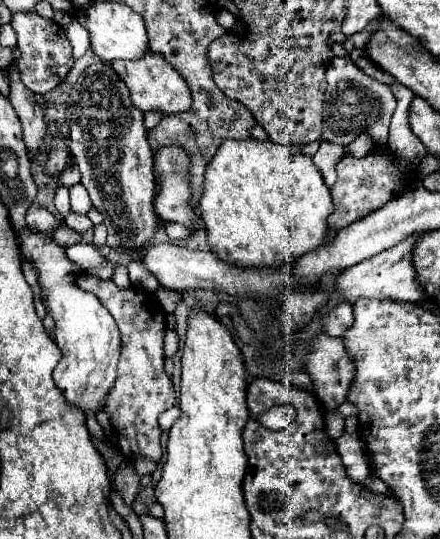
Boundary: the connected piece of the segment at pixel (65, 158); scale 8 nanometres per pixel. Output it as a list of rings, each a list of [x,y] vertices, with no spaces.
[[[55,137],[51,143],[53,143],[53,149],[49,153],[45,169],[49,175],[55,175],[55,173],[61,173],[71,163],[71,155],[67,151],[67,139]]]

